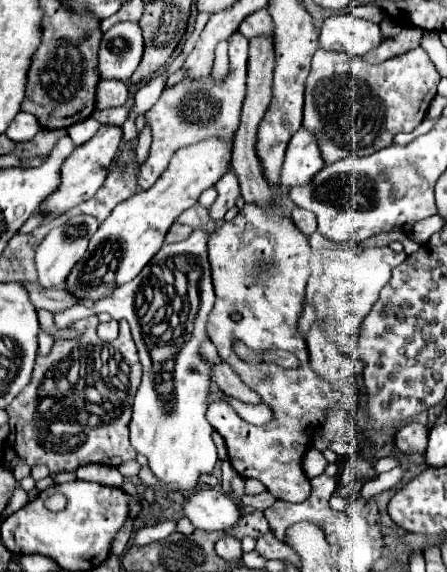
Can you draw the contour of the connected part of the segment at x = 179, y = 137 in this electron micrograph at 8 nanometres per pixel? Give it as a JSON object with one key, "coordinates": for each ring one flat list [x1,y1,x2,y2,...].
{"coordinates":[[239,31,233,33,229,39,231,69,223,83,215,83,213,77,207,77,205,81,181,81,171,89,165,89,159,101,145,113,145,119,153,129,153,143,149,159,141,167,139,175,141,189,149,189,159,179,159,175,165,171,167,163,171,161,177,149,203,141,213,135,221,135,227,139,235,135,245,97,245,83,247,83,247,49,249,41]]}

